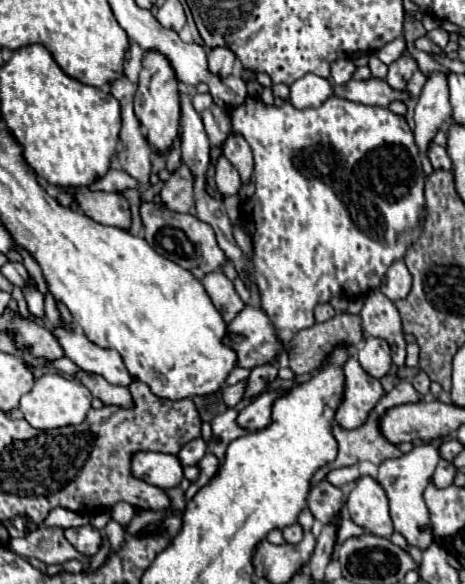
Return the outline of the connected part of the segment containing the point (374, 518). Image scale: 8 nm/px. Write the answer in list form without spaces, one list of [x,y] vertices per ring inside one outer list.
[[[360,476],[356,480],[356,486],[348,494],[346,508],[350,518],[366,528],[366,532],[378,534],[388,538],[394,528],[388,512],[388,498],[384,488],[370,476]]]

